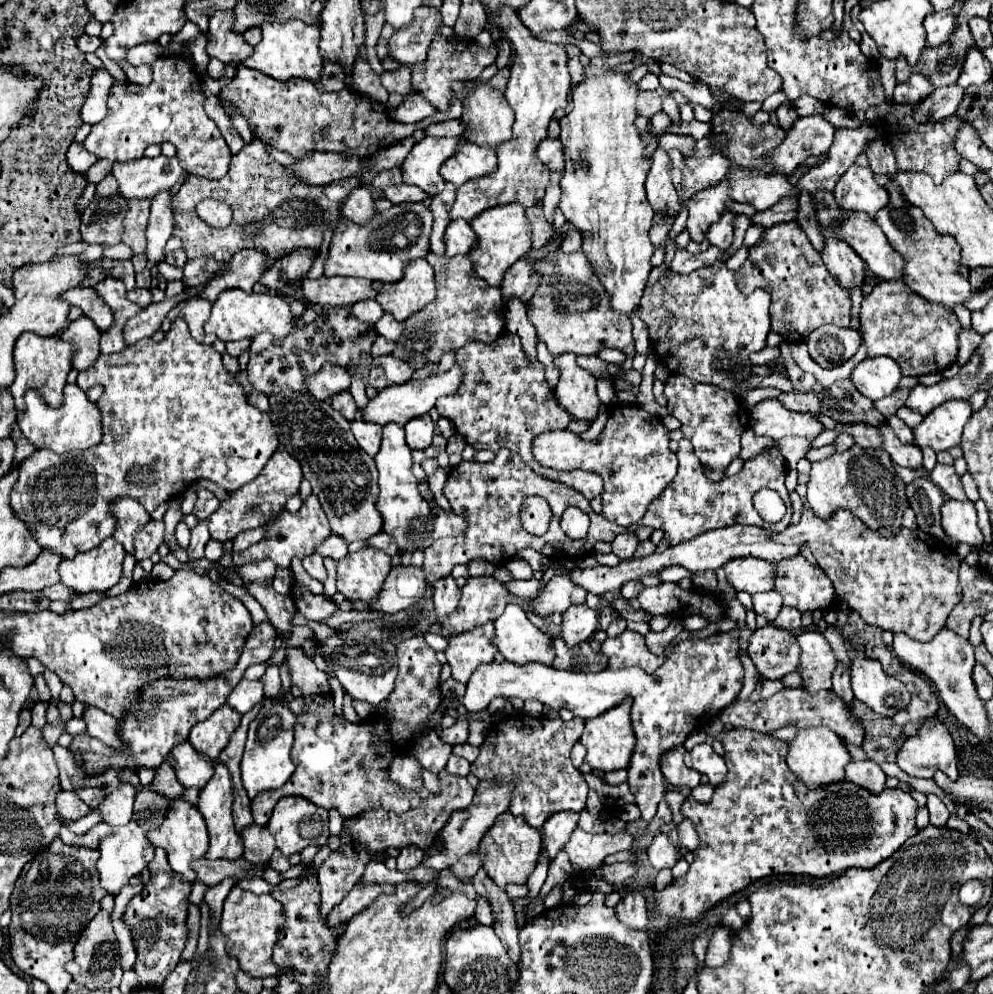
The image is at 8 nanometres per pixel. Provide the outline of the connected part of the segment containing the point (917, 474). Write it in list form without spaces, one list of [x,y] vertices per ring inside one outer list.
[[[893,463],[893,465],[898,477],[901,478],[906,484],[911,483],[914,479],[916,480],[918,478],[925,477],[927,474],[924,468],[913,470],[910,468],[905,469],[895,463]]]

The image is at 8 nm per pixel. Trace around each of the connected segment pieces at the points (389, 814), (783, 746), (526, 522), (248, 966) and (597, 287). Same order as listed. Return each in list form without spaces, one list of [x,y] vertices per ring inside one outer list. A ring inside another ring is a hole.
[[[444,769],[438,773],[438,793],[430,793],[412,811],[394,813],[394,811],[384,811],[384,807],[376,807],[374,811],[364,811],[358,817],[352,817],[346,825],[350,829],[352,839],[366,845],[368,853],[384,851],[390,847],[402,849],[408,845],[414,845],[418,849],[428,849],[432,845],[434,835],[444,827],[450,815],[454,811],[466,809],[472,803],[472,797],[474,797],[474,787],[468,783],[468,779],[452,775]]]
[[[730,729],[722,745],[728,773],[724,783],[714,789],[712,801],[700,803],[692,797],[686,797],[682,803],[684,817],[688,817],[700,833],[700,847],[694,851],[694,863],[690,865],[688,873],[680,879],[674,879],[664,891],[656,893],[656,919],[652,919],[646,927],[650,937],[654,937],[656,931],[664,931],[678,923],[696,923],[704,911],[728,895],[742,891],[756,879],[768,875],[788,873],[826,877],[850,867],[872,869],[888,859],[908,837],[916,835],[918,831],[914,825],[918,809],[916,801],[902,789],[884,789],[880,795],[872,795],[870,791],[864,791],[864,787],[848,783],[848,779],[830,783],[828,787],[808,789],[806,783],[800,783],[800,779],[796,779],[796,775],[792,775],[788,769],[788,743],[752,729]]]
[[[530,497],[522,507],[522,525],[532,535],[544,535],[552,517],[548,503],[542,497]]]
[[[232,887],[224,901],[224,911],[220,917],[220,931],[226,935],[228,955],[234,955],[240,961],[242,971],[252,977],[272,977],[284,973],[272,961],[272,947],[280,935],[280,927],[284,927],[286,917],[282,905],[272,895],[254,895],[250,891],[242,891],[240,887]]]
[[[582,251],[548,253],[536,263],[536,269],[542,273],[542,281],[530,299],[528,313],[538,331],[538,339],[546,343],[552,355],[566,351],[576,355],[596,355],[604,347],[614,347],[624,353],[634,349],[632,323],[628,315],[612,311],[608,293]]]

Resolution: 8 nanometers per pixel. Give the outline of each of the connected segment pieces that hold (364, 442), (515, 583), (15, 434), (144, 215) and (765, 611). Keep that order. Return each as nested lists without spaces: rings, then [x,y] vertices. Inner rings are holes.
[[[354,419],[350,423],[350,429],[352,429],[358,445],[370,457],[376,457],[376,453],[380,449],[380,443],[382,443],[382,427],[380,425],[374,425],[374,423],[366,423],[362,419]]]
[[[532,578],[529,581],[513,579],[507,583],[508,590],[525,601],[535,599],[542,590],[540,581]]]
[[[14,425],[12,427],[14,431],[12,431],[12,439],[14,439],[14,443],[16,443],[16,453],[14,453],[14,465],[20,465],[24,459],[28,459],[32,453],[34,453],[34,447],[32,447],[32,443],[22,435],[22,431],[20,431],[20,427],[18,425]]]
[[[118,199],[118,201],[120,201],[120,205],[126,203],[126,207],[128,207],[128,213],[126,213],[126,219],[124,219],[122,242],[132,247],[134,252],[145,253],[145,235],[148,215],[150,215],[150,201],[148,199],[144,199],[144,201],[140,201],[140,199],[130,199],[130,201]]]
[[[776,591],[756,593],[752,595],[752,601],[754,601],[754,611],[758,615],[764,615],[768,621],[774,621],[778,611],[782,609],[782,597]]]

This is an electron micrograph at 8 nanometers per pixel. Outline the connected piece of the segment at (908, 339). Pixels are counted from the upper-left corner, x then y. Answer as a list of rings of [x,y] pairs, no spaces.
[[[886,281],[886,283],[878,283],[872,289],[872,293],[864,297],[862,311],[860,311],[860,333],[862,333],[862,339],[866,345],[866,357],[878,357],[878,355],[892,357],[900,365],[902,375],[922,377],[928,373],[942,373],[956,361],[960,323],[952,309],[928,303],[926,299],[922,299],[914,291],[910,291],[910,287],[906,287],[904,283]]]

